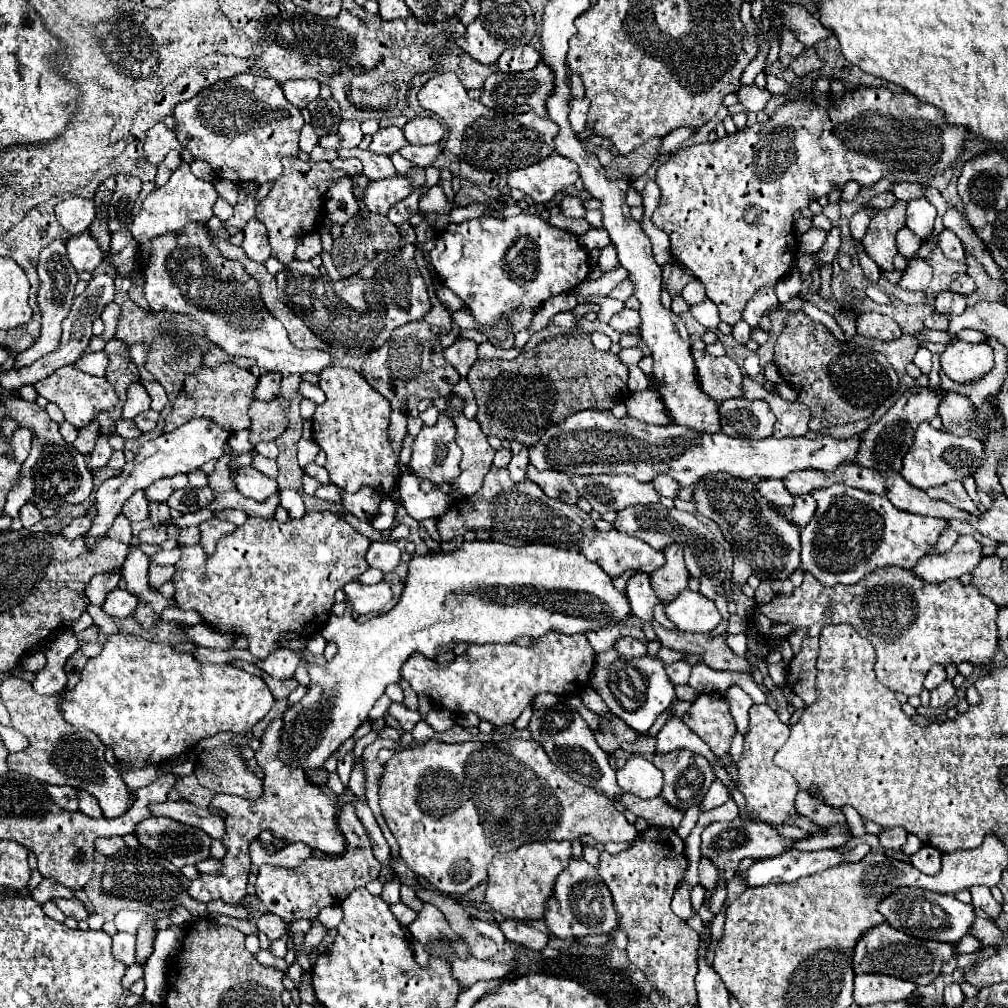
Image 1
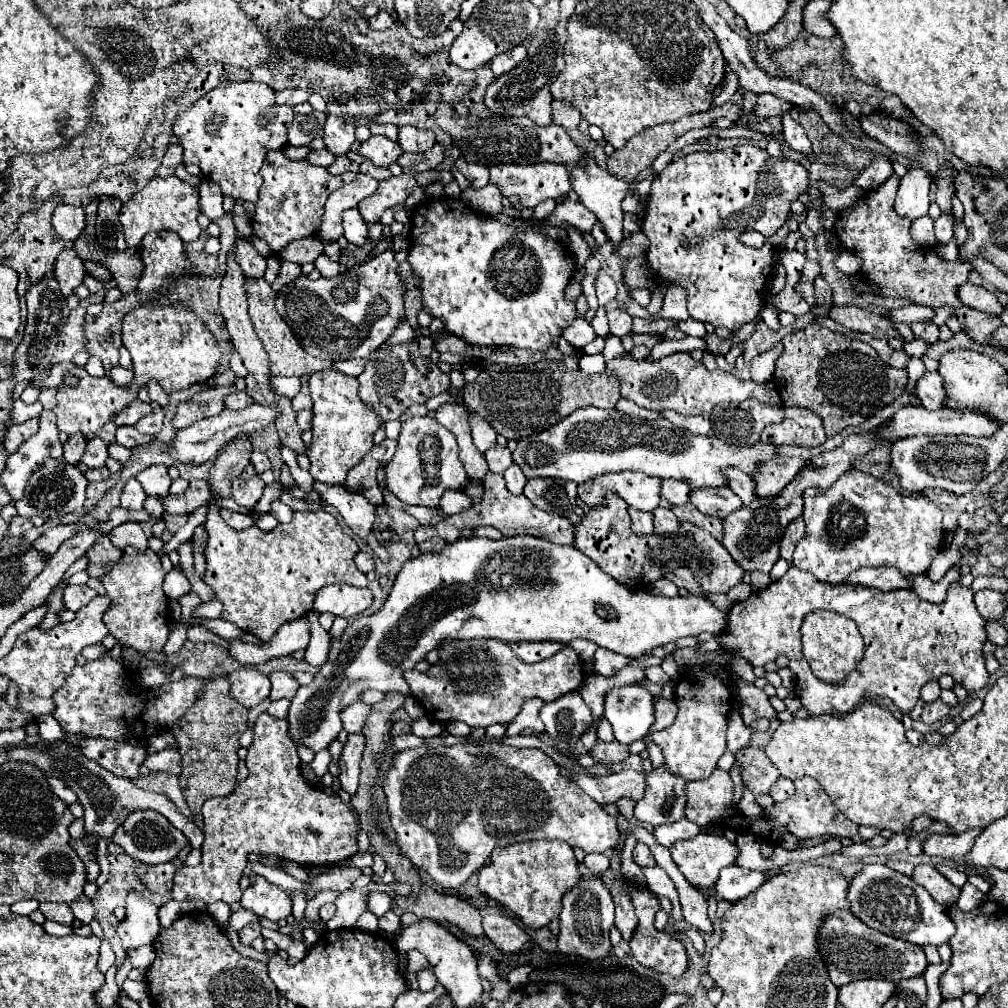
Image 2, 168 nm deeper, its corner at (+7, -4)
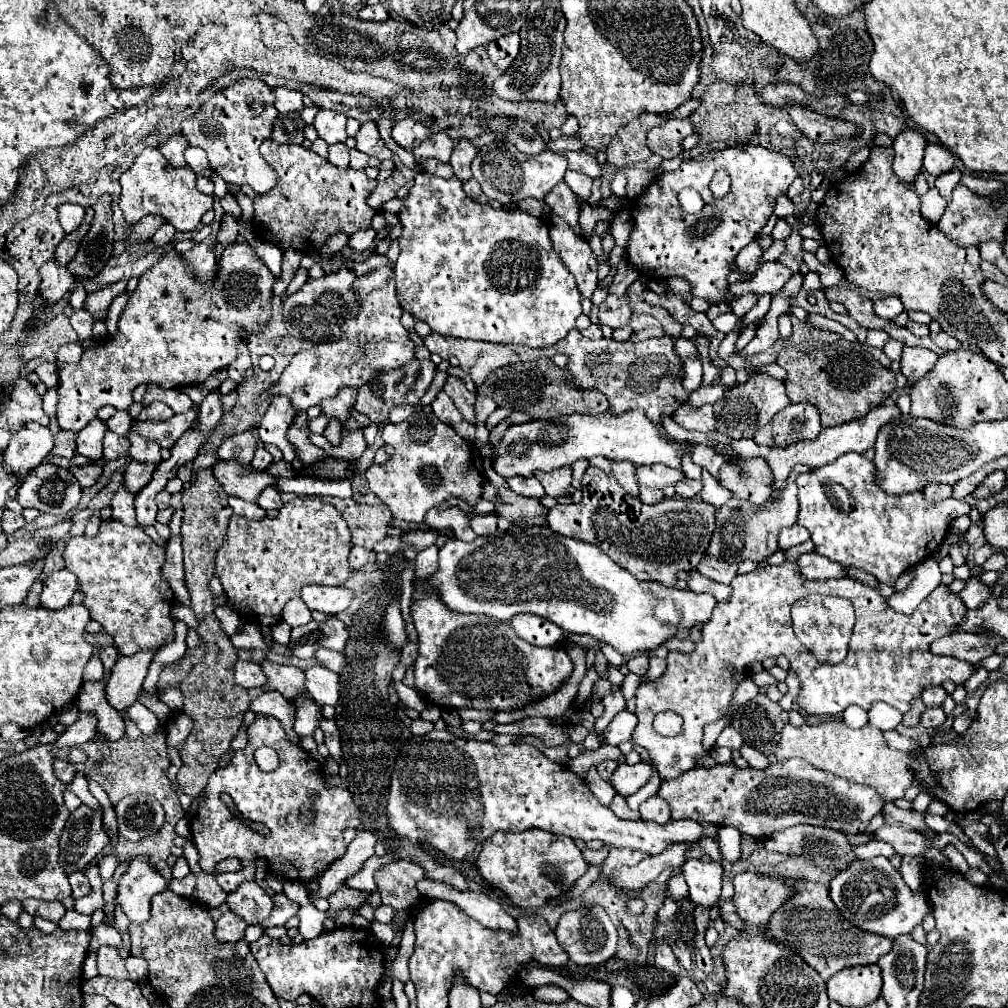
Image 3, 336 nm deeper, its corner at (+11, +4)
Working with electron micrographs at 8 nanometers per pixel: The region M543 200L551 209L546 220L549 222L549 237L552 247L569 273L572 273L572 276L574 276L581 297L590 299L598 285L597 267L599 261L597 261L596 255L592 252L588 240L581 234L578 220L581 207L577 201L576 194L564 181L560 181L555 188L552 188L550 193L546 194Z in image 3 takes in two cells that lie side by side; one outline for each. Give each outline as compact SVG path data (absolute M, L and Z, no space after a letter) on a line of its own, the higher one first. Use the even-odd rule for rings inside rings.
M560 181L555 188L552 188L552 191L547 193L543 200L550 206L551 212L563 217L565 221L575 228L576 232L581 232L578 220L581 207L577 201L576 194L564 181Z
M550 212L546 218L549 222L549 237L552 247L574 276L581 297L590 299L598 285L596 255L592 252L588 240L576 232L563 217Z

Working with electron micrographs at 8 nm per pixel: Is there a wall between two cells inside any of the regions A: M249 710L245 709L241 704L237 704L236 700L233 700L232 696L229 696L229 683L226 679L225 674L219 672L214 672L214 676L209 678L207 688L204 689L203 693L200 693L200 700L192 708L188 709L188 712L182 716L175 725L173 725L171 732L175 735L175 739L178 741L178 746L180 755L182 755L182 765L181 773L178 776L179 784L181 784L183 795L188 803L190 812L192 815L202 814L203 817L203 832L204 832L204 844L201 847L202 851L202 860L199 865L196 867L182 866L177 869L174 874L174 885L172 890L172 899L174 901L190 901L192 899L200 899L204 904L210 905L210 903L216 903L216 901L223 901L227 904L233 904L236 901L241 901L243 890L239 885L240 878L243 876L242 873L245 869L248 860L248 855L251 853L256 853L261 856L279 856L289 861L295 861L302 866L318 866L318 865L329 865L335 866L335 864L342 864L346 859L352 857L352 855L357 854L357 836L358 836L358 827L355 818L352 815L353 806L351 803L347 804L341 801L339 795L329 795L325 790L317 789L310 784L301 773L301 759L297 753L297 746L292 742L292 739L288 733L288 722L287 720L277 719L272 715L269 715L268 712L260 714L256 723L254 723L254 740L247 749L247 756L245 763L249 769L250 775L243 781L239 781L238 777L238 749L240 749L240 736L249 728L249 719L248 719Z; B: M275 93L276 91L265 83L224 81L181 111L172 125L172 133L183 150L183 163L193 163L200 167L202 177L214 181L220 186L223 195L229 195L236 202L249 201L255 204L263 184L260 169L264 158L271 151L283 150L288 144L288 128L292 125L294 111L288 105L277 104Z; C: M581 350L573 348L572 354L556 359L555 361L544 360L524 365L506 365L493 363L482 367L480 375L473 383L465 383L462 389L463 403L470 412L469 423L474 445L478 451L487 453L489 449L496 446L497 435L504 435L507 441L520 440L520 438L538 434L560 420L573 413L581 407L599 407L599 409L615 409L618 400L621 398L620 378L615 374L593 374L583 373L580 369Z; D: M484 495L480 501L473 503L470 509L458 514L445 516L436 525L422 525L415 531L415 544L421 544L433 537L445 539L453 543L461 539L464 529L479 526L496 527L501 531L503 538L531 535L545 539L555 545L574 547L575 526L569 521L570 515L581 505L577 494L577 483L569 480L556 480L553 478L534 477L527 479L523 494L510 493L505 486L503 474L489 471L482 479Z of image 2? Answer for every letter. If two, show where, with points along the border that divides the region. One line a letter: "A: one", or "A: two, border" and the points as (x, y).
A: two, border (239, 781), (236, 784), (235, 790), (230, 794), (208, 798), (202, 804), (201, 812)
B: one
C: two, border (471, 414), (477, 415), (484, 420), (497, 434)
D: two, border (522, 494), (538, 508), (568, 518)

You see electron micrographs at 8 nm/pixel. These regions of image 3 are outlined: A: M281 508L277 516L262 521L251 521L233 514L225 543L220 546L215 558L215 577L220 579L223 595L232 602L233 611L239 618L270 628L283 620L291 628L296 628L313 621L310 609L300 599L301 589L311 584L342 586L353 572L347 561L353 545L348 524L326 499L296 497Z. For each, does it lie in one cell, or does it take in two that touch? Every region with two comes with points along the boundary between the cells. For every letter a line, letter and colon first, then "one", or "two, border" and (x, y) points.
A: two, border (299, 598), (293, 597), (283, 607), (280, 613), (281, 619)

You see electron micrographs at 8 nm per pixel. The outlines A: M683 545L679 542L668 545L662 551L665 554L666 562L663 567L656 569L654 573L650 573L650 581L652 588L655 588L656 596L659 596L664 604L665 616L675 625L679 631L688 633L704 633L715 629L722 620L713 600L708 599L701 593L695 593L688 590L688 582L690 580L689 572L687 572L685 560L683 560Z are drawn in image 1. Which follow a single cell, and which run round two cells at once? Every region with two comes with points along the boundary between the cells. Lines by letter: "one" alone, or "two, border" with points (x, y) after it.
A: two, border (687, 590), (682, 590), (673, 599), (664, 604)

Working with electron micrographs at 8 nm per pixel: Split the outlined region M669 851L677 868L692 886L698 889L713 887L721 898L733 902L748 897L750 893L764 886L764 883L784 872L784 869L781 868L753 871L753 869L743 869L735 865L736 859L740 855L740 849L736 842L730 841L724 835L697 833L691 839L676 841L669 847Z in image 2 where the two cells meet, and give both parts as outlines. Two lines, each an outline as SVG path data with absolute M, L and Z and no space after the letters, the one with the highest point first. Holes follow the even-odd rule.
M697 833L691 839L676 841L669 851L681 874L698 889L715 888L720 870L735 865L740 855L736 842L710 833Z
M730 865L720 870L718 881L715 884L717 894L728 901L738 901L748 897L764 883L771 881L773 877L781 875L784 869L768 869L767 871L743 869L738 865Z

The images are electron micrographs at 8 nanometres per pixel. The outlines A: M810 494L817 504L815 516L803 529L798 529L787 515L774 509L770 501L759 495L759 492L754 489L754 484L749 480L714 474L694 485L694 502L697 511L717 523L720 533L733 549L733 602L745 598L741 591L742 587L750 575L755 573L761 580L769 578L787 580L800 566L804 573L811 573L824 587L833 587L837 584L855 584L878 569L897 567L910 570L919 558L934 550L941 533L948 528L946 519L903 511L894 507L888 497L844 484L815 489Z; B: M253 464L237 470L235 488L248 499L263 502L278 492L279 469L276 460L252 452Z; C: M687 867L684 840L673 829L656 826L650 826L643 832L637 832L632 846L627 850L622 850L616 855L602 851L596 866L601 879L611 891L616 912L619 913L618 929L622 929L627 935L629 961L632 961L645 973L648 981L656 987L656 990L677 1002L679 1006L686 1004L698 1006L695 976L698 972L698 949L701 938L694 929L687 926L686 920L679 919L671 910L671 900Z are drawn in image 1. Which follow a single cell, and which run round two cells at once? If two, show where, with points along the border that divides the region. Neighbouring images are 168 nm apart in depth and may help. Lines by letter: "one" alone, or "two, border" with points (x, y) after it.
A: two, border (800, 529), (799, 548), (800, 566)
B: two, border (251, 466), (263, 473), (275, 479)
C: one

